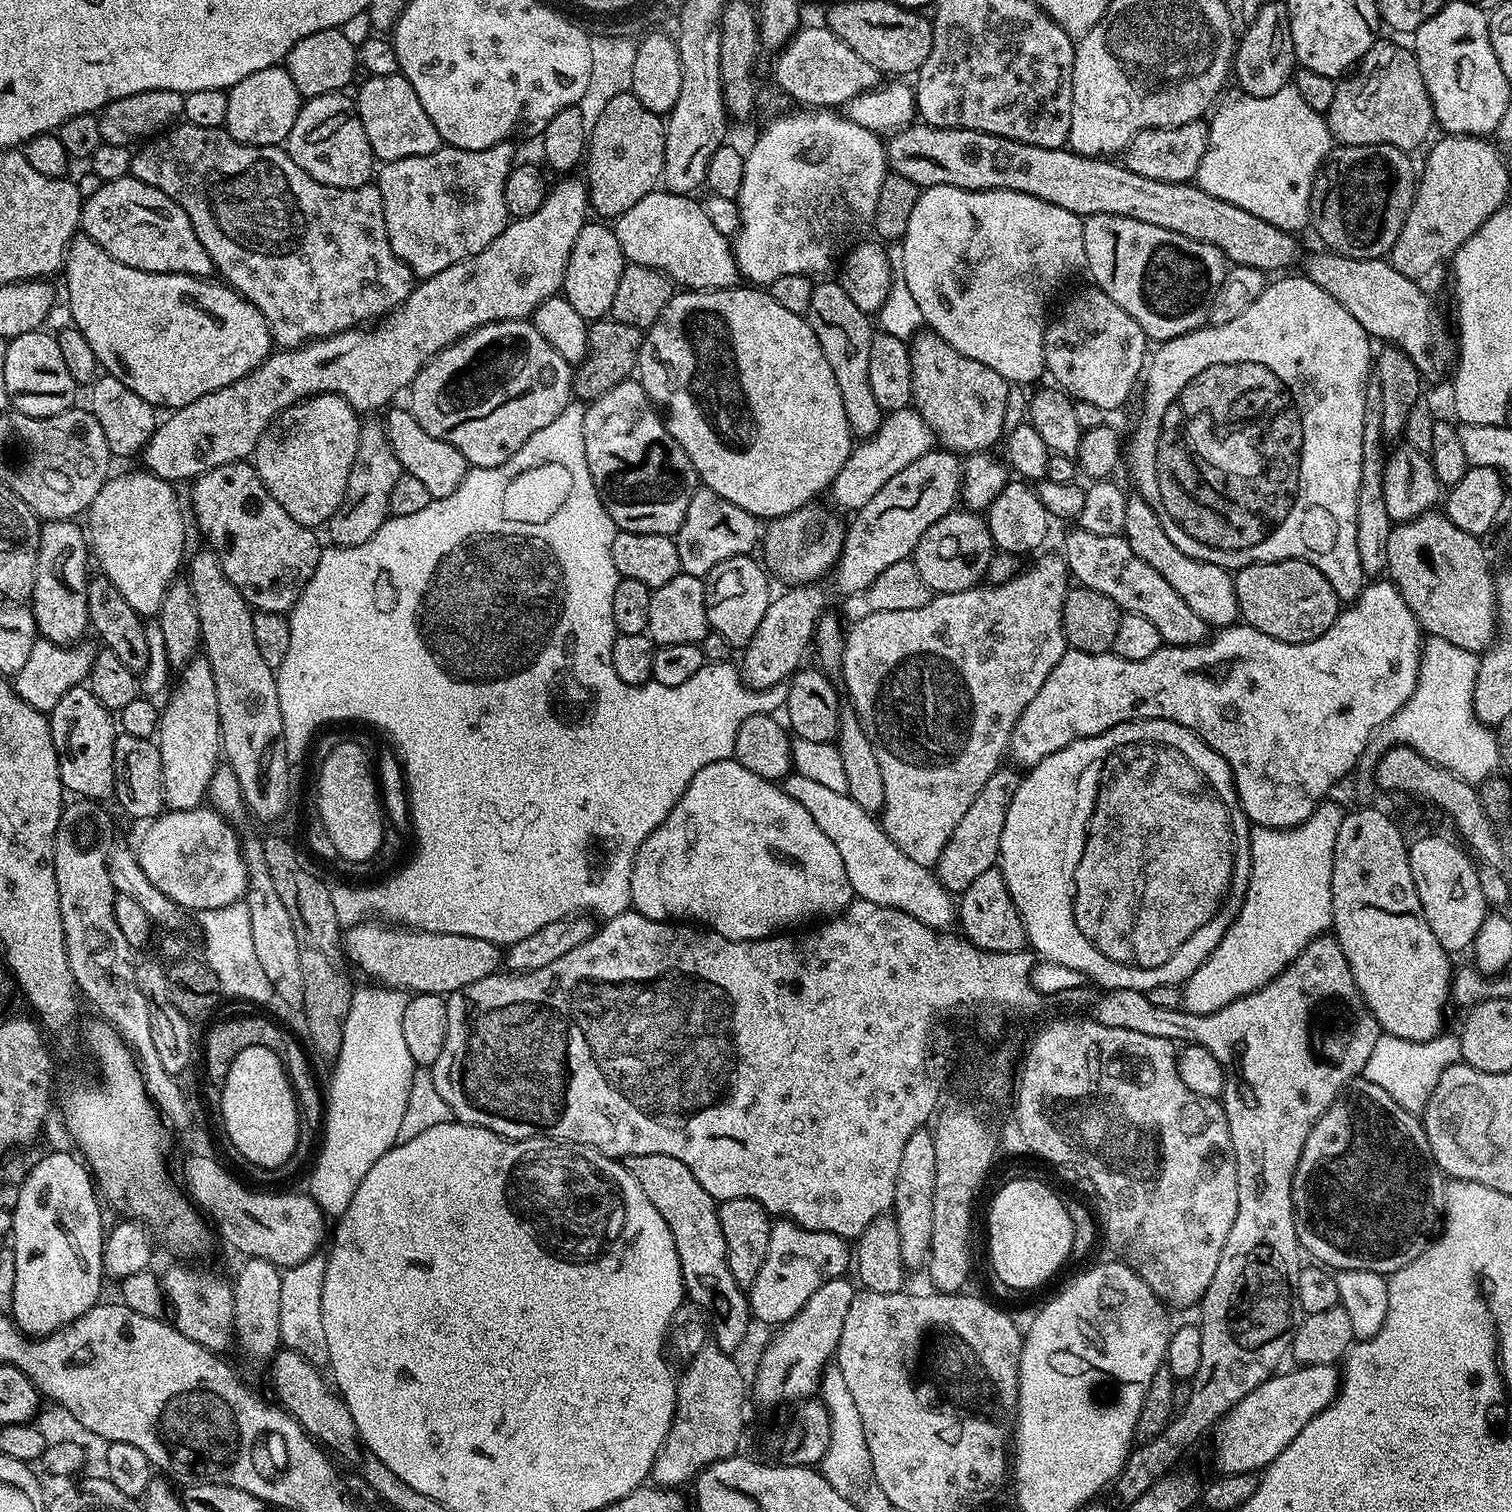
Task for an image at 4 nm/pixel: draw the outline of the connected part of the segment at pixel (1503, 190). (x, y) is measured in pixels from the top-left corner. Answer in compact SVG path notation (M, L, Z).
M1441 135L1441 140L1428 152L1424 160L1424 168L1419 169L1416 197L1412 200L1410 210L1406 214L1406 222L1402 222L1402 230L1394 242L1390 253L1390 263L1398 274L1406 274L1406 278L1417 282L1423 281L1427 272L1432 272L1440 263L1451 261L1457 250L1466 242L1466 238L1479 230L1482 222L1490 218L1497 210L1505 207L1508 196L1508 176L1510 169L1504 165L1499 147L1491 139L1483 136Z

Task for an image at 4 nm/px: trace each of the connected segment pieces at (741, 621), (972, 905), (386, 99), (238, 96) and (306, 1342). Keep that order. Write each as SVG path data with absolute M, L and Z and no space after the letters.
M751 555L726 558L726 562L718 562L714 570L710 570L704 580L706 590L706 618L709 629L732 645L733 649L743 650L754 632L758 630L762 618L766 618L766 610L770 603L768 596L769 573L759 559Z
M996 866L986 870L986 874L978 874L978 878L970 882L966 891L959 893L958 928L975 948L980 948L984 952L1010 954L1023 952L1029 947L1028 935L1014 906L1014 898L1010 898L1006 878Z
M369 76L359 87L360 93L354 96L358 118L362 118L362 130L366 130L377 161L425 156L442 147L438 130L434 130L434 122L430 122L430 114L422 110L422 102L418 102L418 94L414 94L414 86L410 86L405 76Z
M283 66L258 70L258 74L250 74L250 78L242 78L235 86L227 89L228 105L226 106L226 122L224 128L238 142L250 146L280 146L285 143L294 126L294 118L298 118L302 97L298 86L294 86L294 78L290 78L288 69Z
M317 1254L306 1258L301 1264L283 1269L280 1273L282 1278L282 1298L278 1314L280 1343L284 1348L293 1348L317 1366L328 1363L326 1330L322 1330L322 1282L326 1282L327 1265L327 1255Z

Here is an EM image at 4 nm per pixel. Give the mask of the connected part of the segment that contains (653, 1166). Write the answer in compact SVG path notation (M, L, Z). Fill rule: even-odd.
M638 1154L623 1157L622 1163L634 1182L642 1186L642 1194L650 1198L654 1210L666 1218L670 1234L674 1234L687 1299L706 1317L717 1346L723 1352L735 1353L735 1348L748 1336L750 1309L745 1289L734 1282L734 1274L730 1274L726 1262L726 1238L722 1238L722 1226L716 1213L718 1201L702 1190L702 1182L698 1182L678 1158L666 1154Z

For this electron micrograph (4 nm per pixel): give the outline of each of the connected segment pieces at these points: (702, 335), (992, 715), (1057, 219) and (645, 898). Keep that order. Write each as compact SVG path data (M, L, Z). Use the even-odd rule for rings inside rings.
M760 286L677 291L655 324L644 332L644 344L640 347L638 379L653 404L666 413L668 433L678 442L678 446L682 446L682 450L686 450L690 462L694 462L699 483L714 490L714 494L722 494L726 502L742 506L742 510L757 518L788 516L794 510L813 503L819 492L827 493L838 470L842 470L854 447L854 437L850 430L850 422L846 422L846 406L842 406L838 381L834 379L834 370L830 370L830 362L826 362L826 354L822 354L822 346L818 346L814 330L804 316L778 306L771 291Z
M1037 555L1028 569L1017 571L1006 582L989 583L988 588L977 586L965 592L941 592L933 595L926 606L918 606L918 610L890 610L890 614L870 614L870 618L855 621L847 629L844 638L844 657L840 663L844 672L844 684L848 687L851 707L855 708L856 716L862 722L862 730L866 730L866 738L874 746L874 755L878 758L878 767L882 770L882 782L886 790L884 806L878 819L884 828L884 833L906 854L906 858L914 858L918 866L932 868L942 854L946 842L950 842L950 834L954 834L954 826L962 822L962 814L970 810L970 802L978 798L982 786L996 769L1001 767L1003 756L1008 752L1008 743L1012 740L1012 731L1022 718L1022 712L1030 702L1034 702L1034 694L1042 690L1042 682L1050 678L1050 670L1058 666L1062 654L1068 648L1068 640L1064 636L1062 626L1062 606L1070 591L1070 573L1063 555Z
M934 186L925 188L920 193L914 206L914 214L910 214L910 226L906 226L906 234L902 241L904 253L900 260L906 278L906 286L910 286L910 294L914 302L918 302L918 310L922 310L924 324L937 336L946 341L958 354L966 354L966 358L974 358L974 362L982 362L982 366L990 366L990 370L998 370L1002 378L1016 384L1032 384L1041 375L1045 375L1044 366L1044 330L1050 319L1048 303L1052 295L1060 288L1063 280L1068 280L1076 271L1085 267L1084 259L1084 220L1070 210L1062 210L1062 206L1054 206L1054 202L1046 202L1042 198L1034 198L1030 194L1018 194L1014 190L986 190L975 192L958 186Z
M734 758L716 761L698 771L698 774L695 774L690 782L690 786L686 786L682 798L678 798L674 810L670 810L670 814L650 834L650 838L646 838L646 842L642 842L642 846L634 858L632 877L630 878L630 894L632 895L632 908L646 918L669 922L691 922L693 925L703 926L722 934L722 938L731 940L765 940L767 936L784 934L789 930L799 929L809 922L819 921L821 918L835 918L841 912L846 911L854 899L850 878L846 878L846 866L842 866L842 858L838 855L834 842L830 842L830 838L826 838L826 834L822 834L818 822L814 822L814 818L810 818L810 810L806 810L806 806L802 806L802 802L794 802L794 798L790 794L786 794L779 783L766 778L758 778L758 774L746 770L746 766L742 766Z

